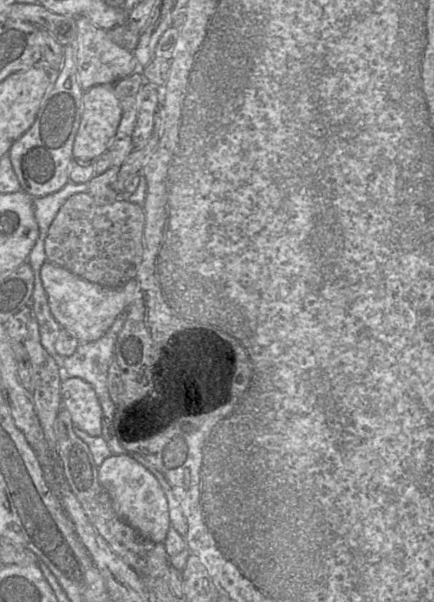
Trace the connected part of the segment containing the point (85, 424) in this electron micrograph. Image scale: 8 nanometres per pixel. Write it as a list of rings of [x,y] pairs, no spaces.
[[[66,377],[60,388],[62,408],[70,414],[74,426],[93,437],[102,433],[102,409],[92,386],[81,378]]]

